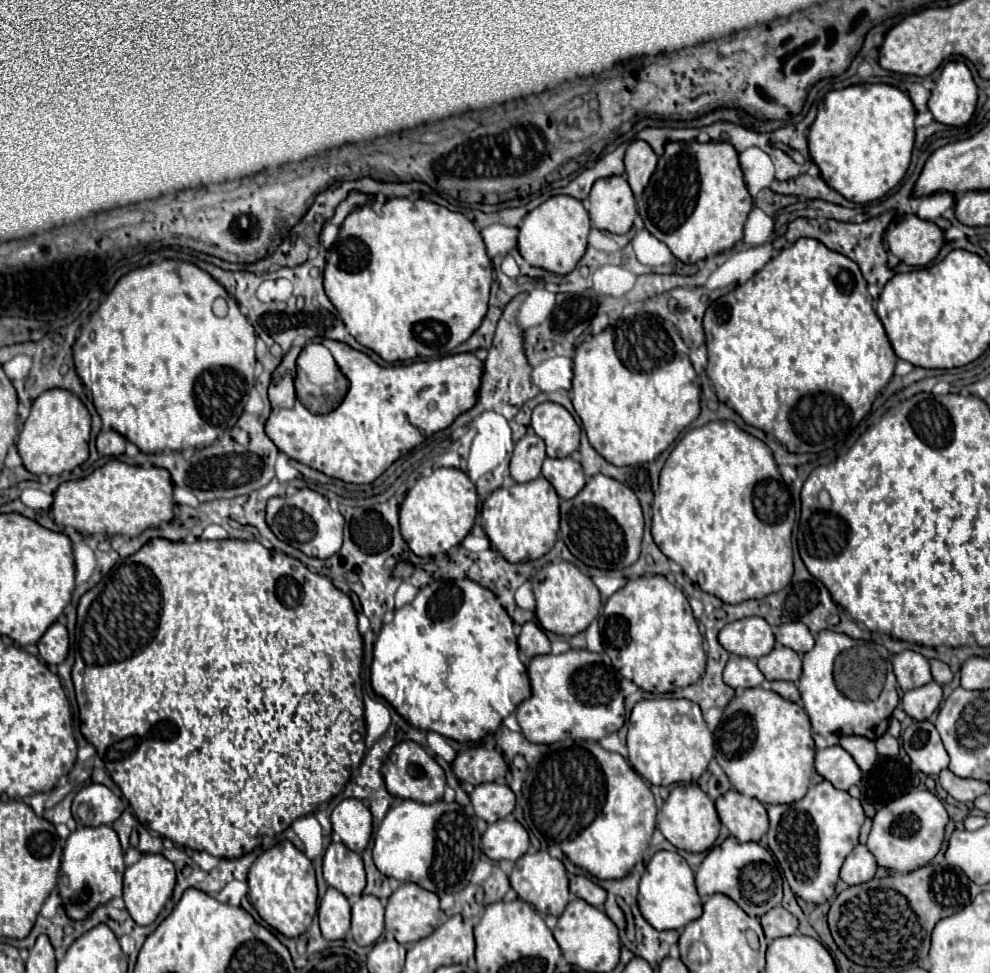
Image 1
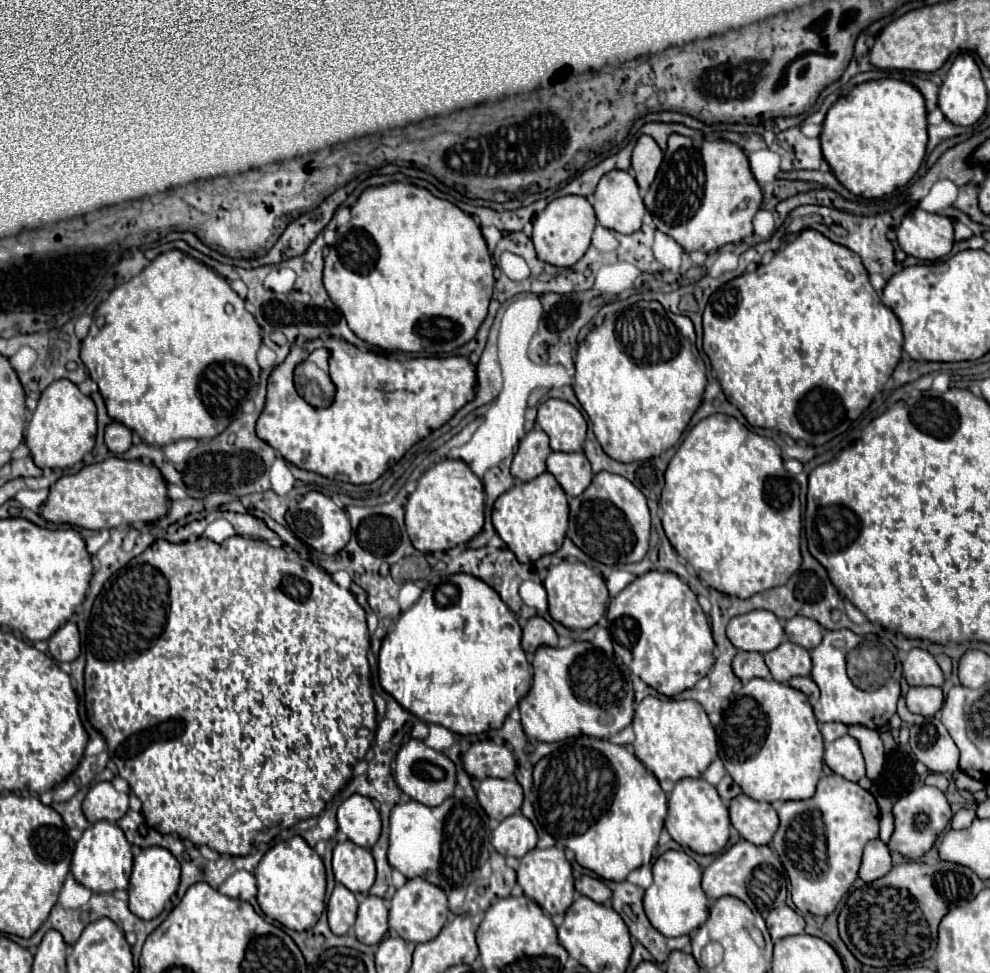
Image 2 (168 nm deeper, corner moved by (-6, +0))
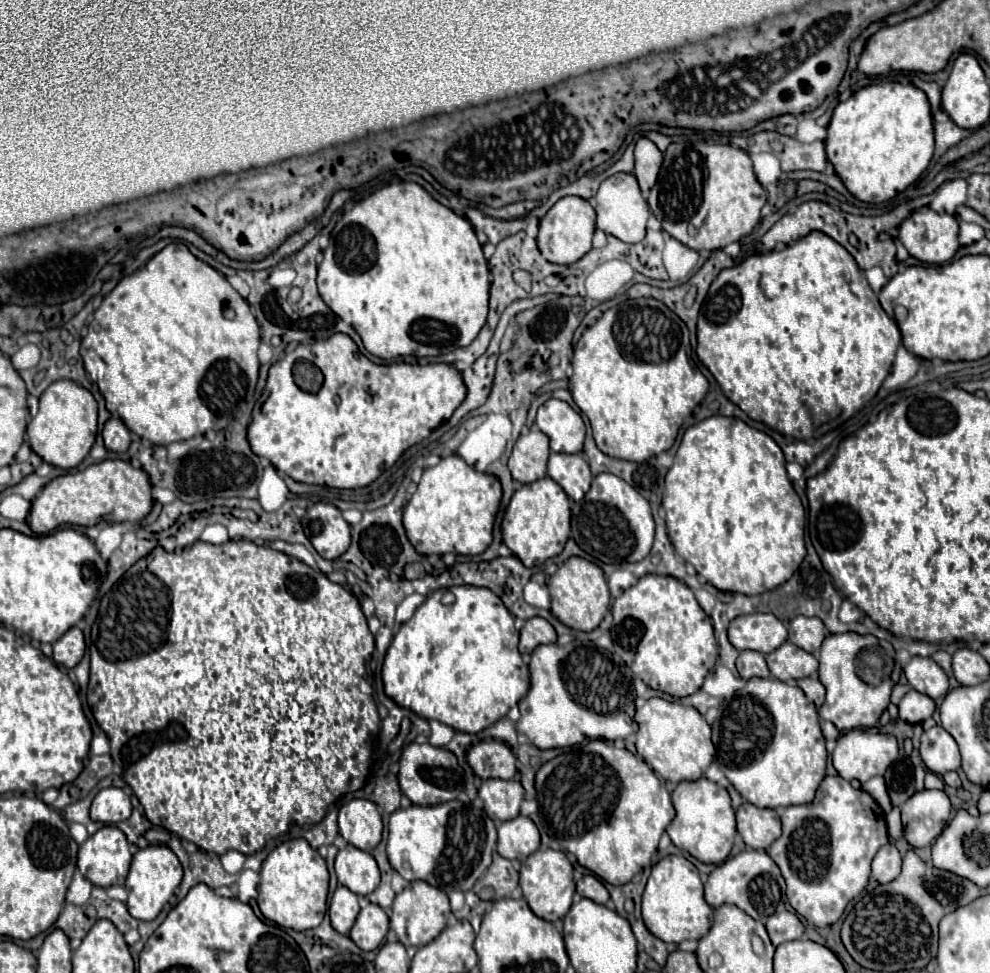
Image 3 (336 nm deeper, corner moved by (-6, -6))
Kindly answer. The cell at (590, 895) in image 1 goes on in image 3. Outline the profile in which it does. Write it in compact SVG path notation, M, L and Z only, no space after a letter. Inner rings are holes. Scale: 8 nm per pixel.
M585 875L581 881L577 881L577 893L581 897L587 897L601 905L605 905L609 901L609 891L605 889L603 881L597 879L595 875Z

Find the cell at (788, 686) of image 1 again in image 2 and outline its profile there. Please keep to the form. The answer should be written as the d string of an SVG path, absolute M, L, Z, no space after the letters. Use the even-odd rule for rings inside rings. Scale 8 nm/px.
M793 677L793 679L789 681L789 685L791 685L793 689L799 689L801 693L805 693L805 695L809 697L809 701L819 699L819 687L811 681L811 677Z

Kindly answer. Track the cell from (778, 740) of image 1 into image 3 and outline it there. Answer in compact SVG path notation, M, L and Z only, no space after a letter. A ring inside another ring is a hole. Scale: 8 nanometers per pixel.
M753 677L731 701L721 705L717 761L731 785L757 807L811 803L825 777L827 751L815 705L797 685Z

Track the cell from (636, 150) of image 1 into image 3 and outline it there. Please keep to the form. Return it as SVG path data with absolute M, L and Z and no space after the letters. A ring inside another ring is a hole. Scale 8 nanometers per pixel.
M641 137L635 145L635 177L643 195L647 197L649 189L655 185L663 162L663 155L653 141Z

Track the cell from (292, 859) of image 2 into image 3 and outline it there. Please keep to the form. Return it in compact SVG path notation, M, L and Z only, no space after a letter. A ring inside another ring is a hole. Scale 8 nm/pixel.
M289 839L275 847L259 871L259 897L257 905L265 919L295 931L317 927L327 913L329 871L325 859L305 839Z

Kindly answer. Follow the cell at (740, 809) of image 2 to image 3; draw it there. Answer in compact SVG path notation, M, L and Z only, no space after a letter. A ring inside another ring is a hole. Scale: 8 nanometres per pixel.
M745 801L737 809L737 831L747 847L765 851L781 837L781 819L775 809L759 809Z

